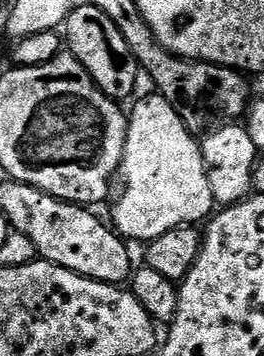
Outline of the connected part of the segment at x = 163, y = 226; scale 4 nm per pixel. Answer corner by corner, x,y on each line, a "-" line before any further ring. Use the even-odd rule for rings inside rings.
152,96
143,98
133,110
131,108
128,110
129,130
119,170
121,194
118,195
117,202
116,197
112,202
112,205
114,204
112,228
130,242
148,243
159,239
159,235
167,235
167,231
172,229
196,226
198,224
196,221
204,222
215,209
201,154
201,141
187,131
183,119
179,119
175,107
171,107
171,103
167,103
165,97

